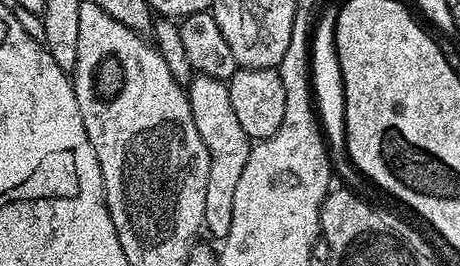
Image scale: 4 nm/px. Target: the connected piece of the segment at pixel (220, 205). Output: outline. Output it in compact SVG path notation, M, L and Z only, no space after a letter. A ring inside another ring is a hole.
M195 73L188 87L188 97L192 116L196 120L196 132L204 140L208 148L208 189L204 191L205 233L210 233L217 240L228 236L228 228L232 228L232 203L236 196L236 187L240 176L244 173L244 164L248 164L248 156L252 140L240 128L240 120L236 112L232 112L232 96L228 96L226 82L216 80L207 74Z

